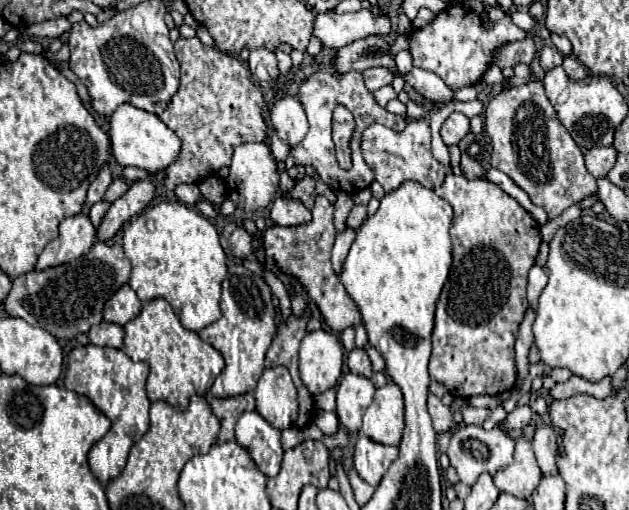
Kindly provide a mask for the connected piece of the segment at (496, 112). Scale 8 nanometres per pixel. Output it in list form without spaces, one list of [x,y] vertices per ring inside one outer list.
[[[528,82],[526,86],[510,88],[504,94],[494,96],[484,110],[484,128],[486,128],[486,132],[490,136],[490,144],[492,144],[492,162],[490,164],[494,168],[502,170],[504,174],[508,174],[524,192],[528,192],[530,200],[536,206],[542,206],[548,212],[550,218],[560,216],[566,208],[580,202],[586,196],[592,196],[598,190],[596,178],[584,166],[584,156],[582,156],[580,148],[576,146],[576,142],[572,140],[568,130],[556,118],[556,112],[544,94],[542,82]]]

